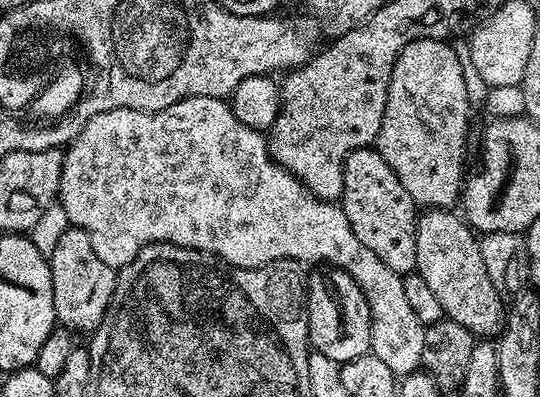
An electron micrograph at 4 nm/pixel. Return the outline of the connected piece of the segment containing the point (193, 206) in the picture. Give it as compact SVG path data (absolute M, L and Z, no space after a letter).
M187 97L167 109L158 111L136 111L135 109L111 109L107 113L99 113L83 125L83 129L77 135L74 135L71 142L64 148L65 160L63 161L63 173L59 177L59 189L57 197L59 206L63 213L67 213L72 226L83 229L91 237L91 245L95 245L95 254L102 261L107 261L114 269L126 267L141 248L151 245L152 243L170 243L180 247L190 247L196 251L206 251L208 255L216 255L217 258L229 263L233 267L262 267L276 259L294 259L296 263L308 265L308 263L325 263L330 268L345 271L352 277L363 297L367 297L369 306L369 316L371 317L371 341L369 342L371 353L379 357L391 369L391 373L398 377L409 375L421 367L421 358L423 357L423 333L426 324L415 317L415 309L411 309L410 303L407 302L407 293L403 293L403 278L396 275L359 237L355 237L355 229L347 221L345 211L336 202L328 199L317 199L301 182L289 171L279 166L269 156L269 144L266 136L262 132L251 129L235 117L235 113L230 109L225 99L216 99L215 97Z

